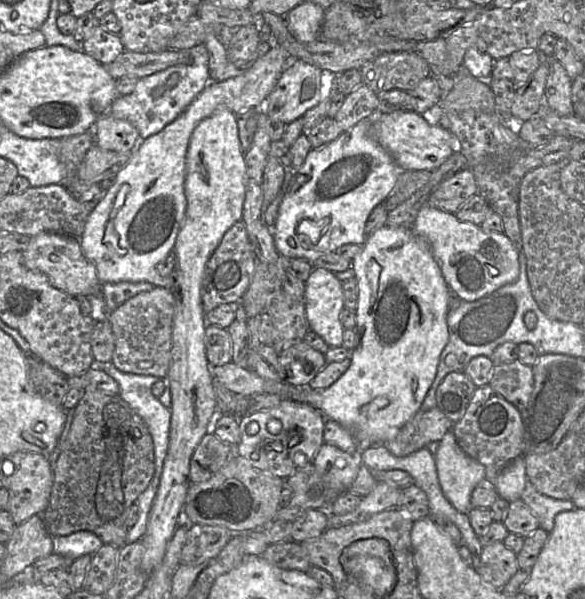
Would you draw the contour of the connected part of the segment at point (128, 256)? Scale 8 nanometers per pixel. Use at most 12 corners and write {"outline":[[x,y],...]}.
{"outline":[[288,53],[210,82],[137,144],[79,238],[101,283],[175,290],[192,134],[264,107]]}

